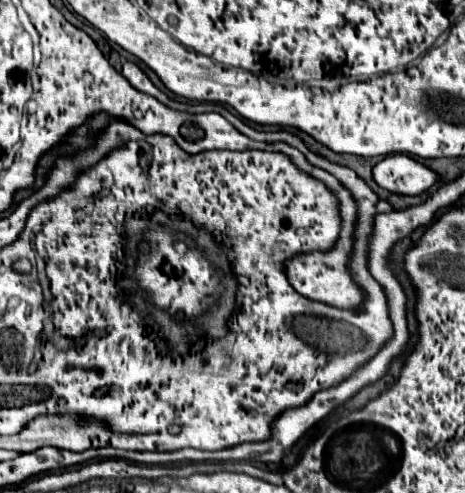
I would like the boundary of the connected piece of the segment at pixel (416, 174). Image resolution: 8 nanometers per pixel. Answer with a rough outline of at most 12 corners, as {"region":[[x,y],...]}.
{"region":[[386,156],[372,168],[380,188],[410,196],[436,172],[410,156]]}

